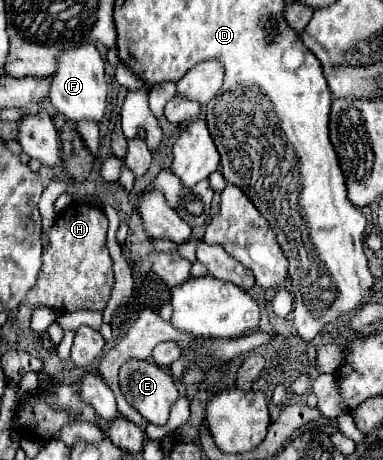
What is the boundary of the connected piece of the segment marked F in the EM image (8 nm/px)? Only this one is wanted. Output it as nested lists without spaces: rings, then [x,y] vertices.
[[[83,44],[79,48],[71,48],[59,56],[57,72],[51,78],[51,104],[71,122],[93,120],[99,122],[107,108],[107,82],[105,82],[105,66],[99,50],[93,44]]]

